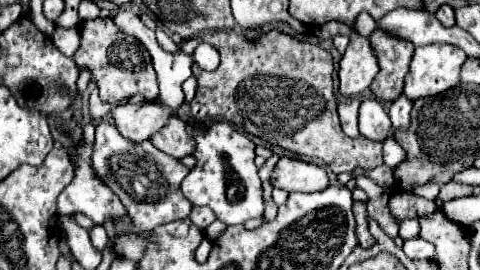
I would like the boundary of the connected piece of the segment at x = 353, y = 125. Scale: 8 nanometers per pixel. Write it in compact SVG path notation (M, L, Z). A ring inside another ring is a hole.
M356 98L346 100L344 104L338 106L342 130L351 138L356 138L360 135L358 129L358 108L360 108L360 100L356 100Z

